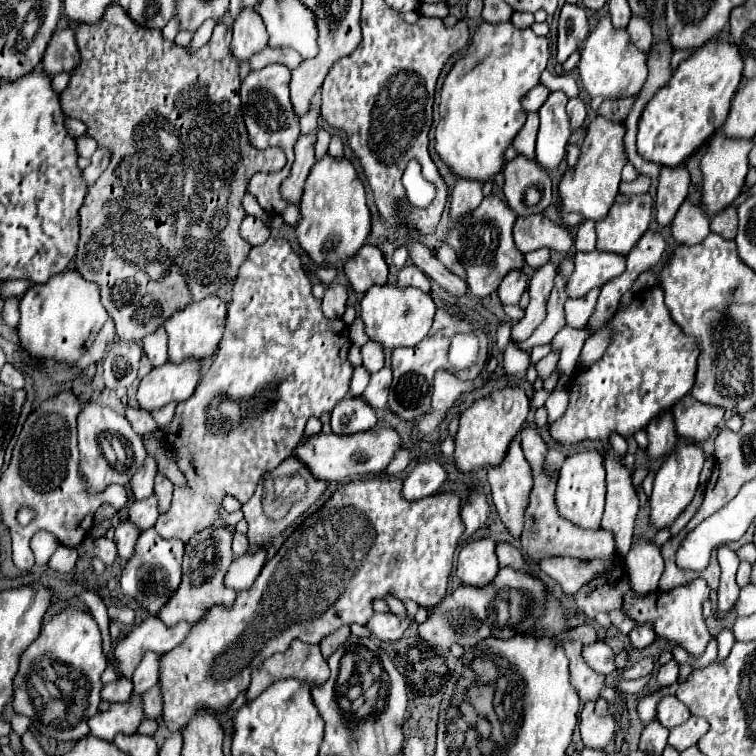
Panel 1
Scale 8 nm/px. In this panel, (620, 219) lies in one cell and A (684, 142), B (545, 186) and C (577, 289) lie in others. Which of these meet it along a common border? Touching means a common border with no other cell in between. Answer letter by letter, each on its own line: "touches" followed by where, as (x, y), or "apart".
A: apart
B: apart
C: touches (610, 252)

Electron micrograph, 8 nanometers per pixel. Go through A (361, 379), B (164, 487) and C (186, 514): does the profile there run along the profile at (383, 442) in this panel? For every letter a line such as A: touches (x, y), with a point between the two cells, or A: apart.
A: apart
B: apart
C: touches (296, 444)

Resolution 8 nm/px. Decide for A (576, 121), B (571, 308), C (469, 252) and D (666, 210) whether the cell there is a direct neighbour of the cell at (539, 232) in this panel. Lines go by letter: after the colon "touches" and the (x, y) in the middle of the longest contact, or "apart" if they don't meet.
A: apart
B: apart
C: touches (513, 239)
D: apart

